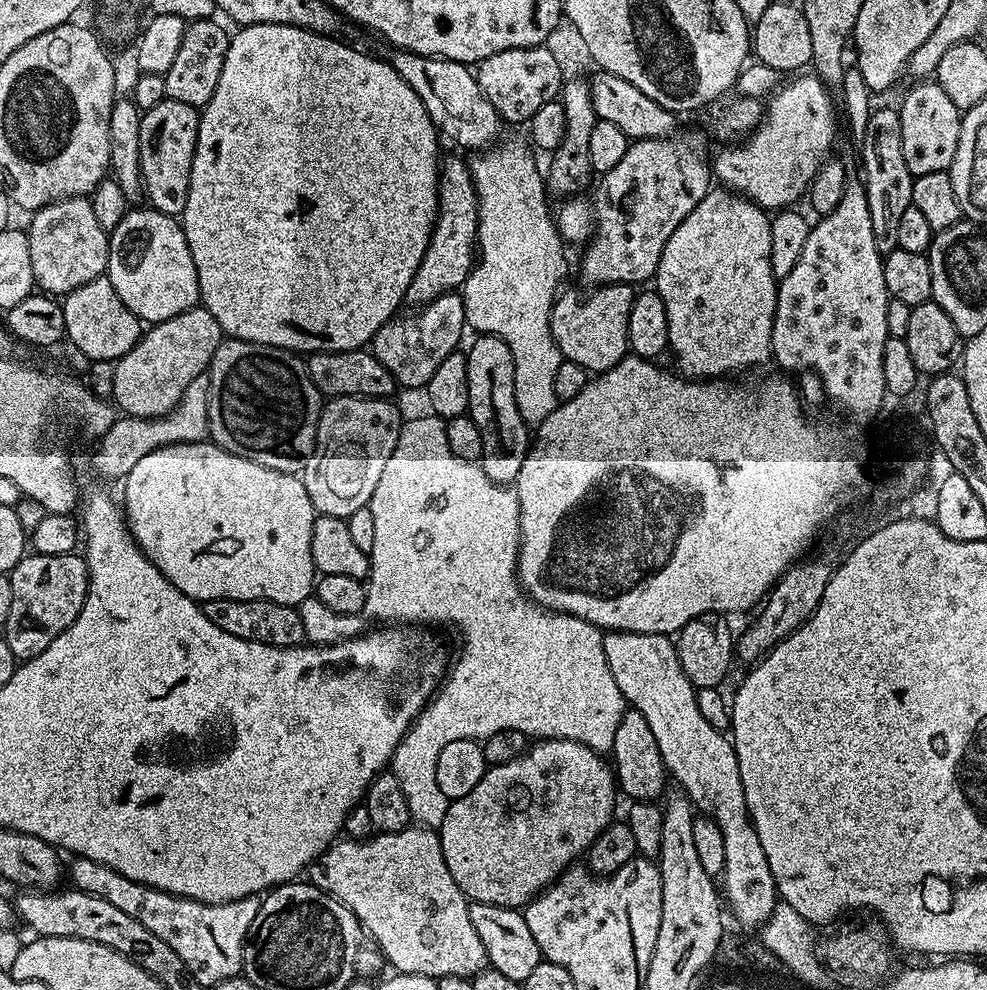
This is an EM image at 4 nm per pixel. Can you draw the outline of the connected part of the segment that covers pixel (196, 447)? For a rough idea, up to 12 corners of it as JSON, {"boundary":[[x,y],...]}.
{"boundary":[[164,445],[122,480],[136,545],[191,600],[299,606],[299,475]]}

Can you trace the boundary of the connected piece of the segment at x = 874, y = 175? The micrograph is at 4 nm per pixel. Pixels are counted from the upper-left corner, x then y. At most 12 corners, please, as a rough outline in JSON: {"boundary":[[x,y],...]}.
{"boundary":[[895,107],[872,110],[859,143],[874,246],[898,248],[914,177]]}

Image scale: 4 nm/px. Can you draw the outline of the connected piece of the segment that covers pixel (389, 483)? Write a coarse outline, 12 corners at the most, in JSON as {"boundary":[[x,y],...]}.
{"boundary":[[425,414],[368,509],[363,615],[464,628],[390,771],[498,730],[611,753],[605,633],[520,586],[520,506]]}

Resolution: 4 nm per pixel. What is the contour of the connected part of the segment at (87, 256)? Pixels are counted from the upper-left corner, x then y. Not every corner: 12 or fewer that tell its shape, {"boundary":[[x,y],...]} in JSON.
{"boundary":[[91,199],[31,213],[30,266],[63,298],[105,275],[109,233]]}

